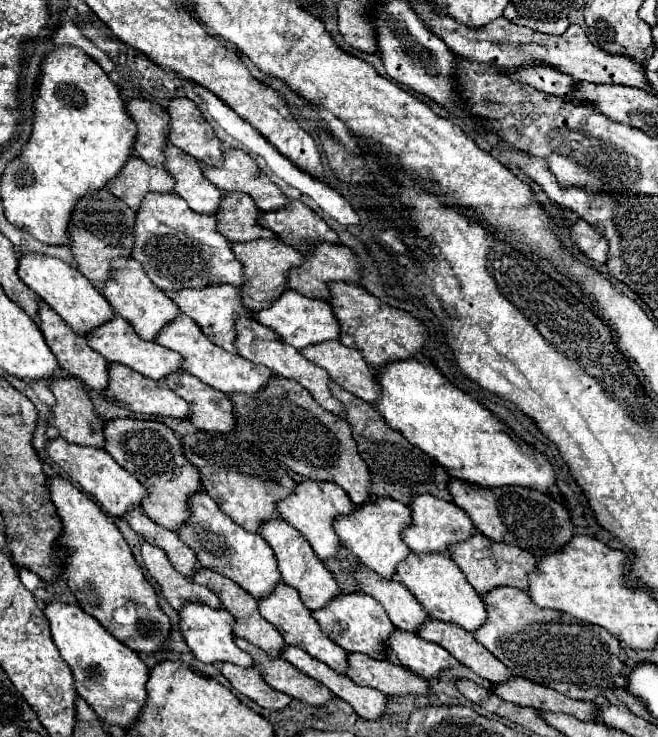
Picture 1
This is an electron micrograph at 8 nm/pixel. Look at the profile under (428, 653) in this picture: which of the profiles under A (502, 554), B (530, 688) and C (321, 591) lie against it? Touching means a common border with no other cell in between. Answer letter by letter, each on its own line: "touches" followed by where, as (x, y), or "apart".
A: apart
B: apart
C: apart

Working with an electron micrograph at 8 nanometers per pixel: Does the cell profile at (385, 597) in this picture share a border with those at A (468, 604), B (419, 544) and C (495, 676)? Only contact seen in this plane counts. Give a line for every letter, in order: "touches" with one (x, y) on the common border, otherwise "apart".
A: touches (414, 596)
B: apart
C: touches (423, 623)

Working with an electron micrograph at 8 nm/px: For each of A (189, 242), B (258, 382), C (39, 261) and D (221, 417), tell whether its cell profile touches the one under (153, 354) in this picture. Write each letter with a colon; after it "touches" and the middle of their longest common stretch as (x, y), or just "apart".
A: apart
B: touches (174, 351)
C: touches (100, 326)
D: touches (172, 372)

